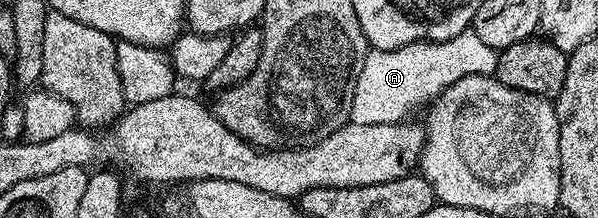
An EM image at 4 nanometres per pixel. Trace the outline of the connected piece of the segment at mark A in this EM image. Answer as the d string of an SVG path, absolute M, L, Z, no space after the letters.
M473 30L456 34L456 38L432 42L416 42L408 46L400 46L396 50L367 51L364 66L360 70L360 78L356 82L356 94L352 98L350 123L360 126L376 126L377 124L396 124L407 119L406 116L417 104L432 102L448 86L460 82L460 78L469 76L494 76L497 70L499 49L488 46Z

